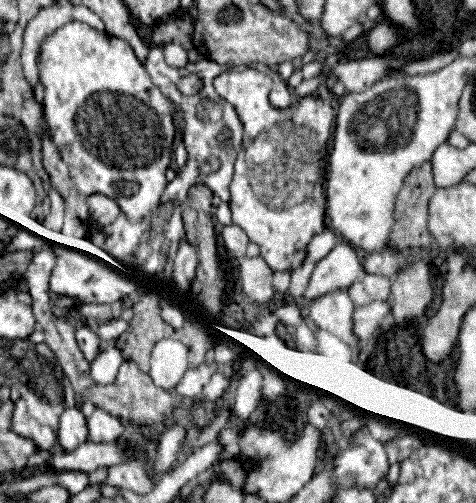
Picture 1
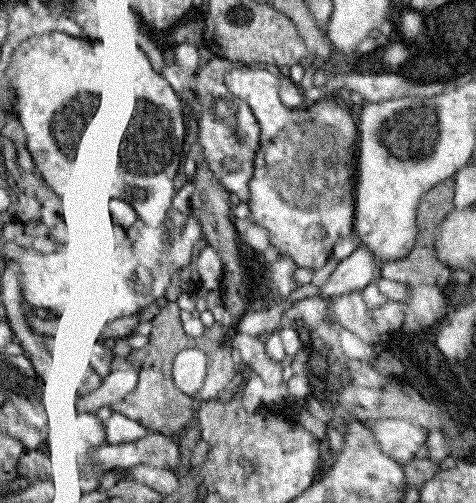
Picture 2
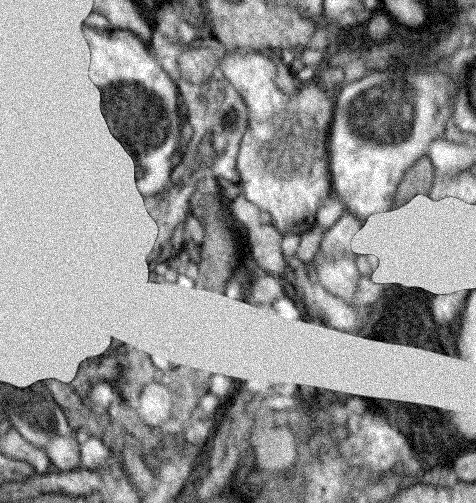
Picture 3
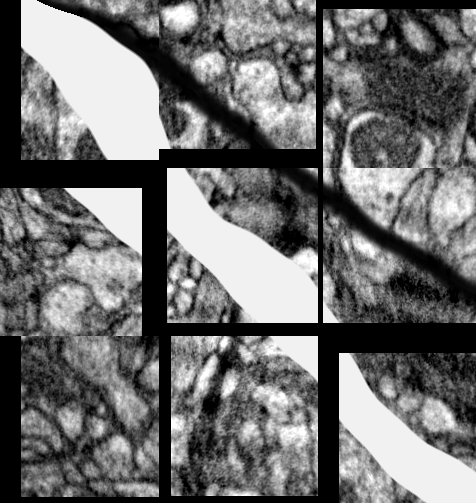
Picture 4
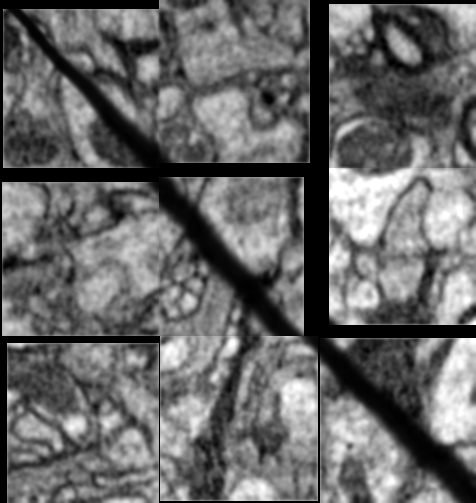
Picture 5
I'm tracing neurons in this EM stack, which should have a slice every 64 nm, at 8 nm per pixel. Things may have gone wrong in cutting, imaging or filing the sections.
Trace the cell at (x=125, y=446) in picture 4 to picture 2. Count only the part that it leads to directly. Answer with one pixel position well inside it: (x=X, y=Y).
(x=166, y=482)

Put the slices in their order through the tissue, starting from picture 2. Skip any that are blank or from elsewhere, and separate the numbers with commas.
2, 1, 3, 5, 4

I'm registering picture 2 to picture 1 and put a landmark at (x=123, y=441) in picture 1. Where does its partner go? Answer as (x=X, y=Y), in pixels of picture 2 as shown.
(x=143, y=442)

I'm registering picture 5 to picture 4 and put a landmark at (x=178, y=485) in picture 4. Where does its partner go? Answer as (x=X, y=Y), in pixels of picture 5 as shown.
(x=200, y=460)

